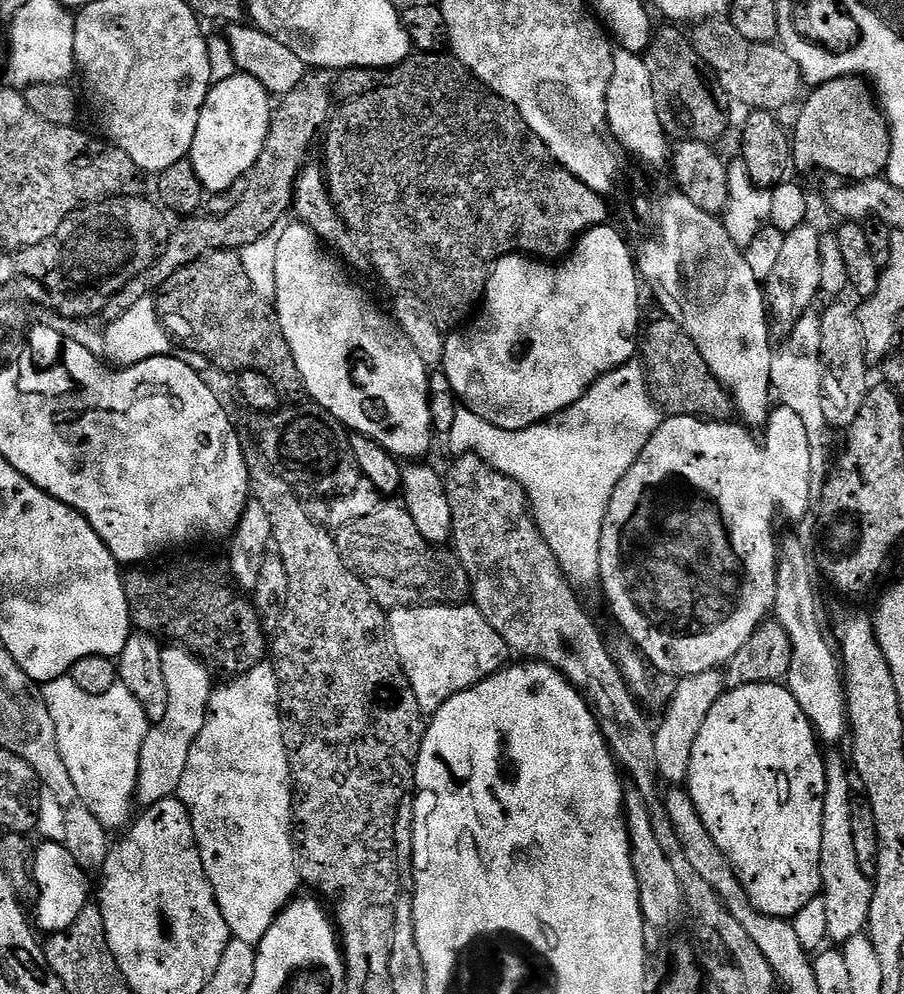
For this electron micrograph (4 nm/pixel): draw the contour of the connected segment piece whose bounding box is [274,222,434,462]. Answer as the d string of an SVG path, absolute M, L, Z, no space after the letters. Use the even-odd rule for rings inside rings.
M299 222L285 223L283 225L284 233L276 236L276 245L278 246L278 254L276 255L276 299L274 307L276 309L276 317L282 326L282 334L286 338L286 342L290 346L290 354L294 354L294 362L298 366L298 374L302 374L302 382L304 383L304 392L309 396L311 403L318 408L324 408L334 418L338 418L338 422L342 422L345 428L351 430L357 436L366 436L378 442L383 446L390 455L403 458L405 461L412 462L417 458L424 458L428 451L432 448L432 436L434 437L434 429L432 427L432 415L430 414L430 402L428 401L428 377L430 375L429 365L422 362L422 358L418 355L418 350L414 350L414 342L410 342L410 338L406 338L406 334L400 325L396 323L391 315L388 316L348 277L348 272L331 256L333 253L322 243L320 237L312 233L312 229L307 224Z

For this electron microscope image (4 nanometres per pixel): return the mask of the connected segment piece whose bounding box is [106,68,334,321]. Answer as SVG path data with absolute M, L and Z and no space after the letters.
M327 68L305 71L302 82L298 82L298 86L294 86L294 90L290 90L290 94L283 96L279 101L278 107L273 111L272 129L268 135L268 141L258 158L258 162L247 177L246 185L248 184L248 189L245 190L244 197L225 216L192 214L187 218L181 219L184 221L181 222L180 228L178 224L178 227L173 231L163 254L149 268L142 270L142 274L138 274L138 278L131 280L108 304L106 316L108 316L107 319L109 321L116 320L123 312L130 310L130 306L134 306L134 302L149 299L153 294L159 293L160 287L166 282L170 282L170 278L174 274L178 274L178 270L182 270L186 266L198 262L198 258L208 256L211 252L231 252L250 246L254 242L258 242L262 237L269 235L273 231L272 227L276 223L279 225L285 219L283 216L287 212L289 215L292 208L292 193L296 190L296 179L300 177L300 173L304 171L306 165L309 163L308 155L312 152L312 143L316 140L316 131L320 127L321 131L329 123L330 117L334 112L334 97L332 95L333 79L333 73Z

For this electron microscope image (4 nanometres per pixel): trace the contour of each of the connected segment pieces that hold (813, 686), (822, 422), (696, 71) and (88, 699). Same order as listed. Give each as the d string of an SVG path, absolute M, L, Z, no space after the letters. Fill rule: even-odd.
M788 536L779 541L778 544L778 559L776 561L776 607L774 609L774 620L780 623L786 630L786 634L789 635L790 644L793 647L793 660L790 662L790 668L786 679L786 686L794 694L794 698L798 702L798 706L802 706L802 710L806 714L806 718L811 722L813 729L821 741L824 740L828 744L836 744L840 739L845 739L846 733L849 731L850 725L848 722L848 699L844 697L844 678L842 675L842 664L838 659L837 653L828 645L828 640L824 637L824 628L820 625L820 608L816 605L816 576L818 580L818 572L814 567L814 560L808 557L808 552L804 549L804 544L796 536Z
M806 314L787 333L788 341L781 348L775 349L770 366L770 378L775 399L794 414L806 426L806 434L810 442L810 474L812 475L812 491L819 494L824 491L824 483L829 478L828 469L828 436L829 431L826 414L822 411L822 326L820 317L816 314ZM813 315L813 316L812 316ZM780 399L780 400L779 400Z
M657 27L655 29L652 41L648 43L648 50L643 53L646 70L650 70L650 78L654 86L654 102L658 110L658 118L662 122L665 133L677 141L697 140L703 144L715 145L716 140L722 139L728 132L729 101L724 95L718 78L710 70L710 66L706 66L706 62L702 62L702 58L698 54L698 50L694 50L691 39L685 33L683 36L676 29L679 27L668 27L672 28Z
M71 675L43 685L42 694L54 719L59 754L74 786L78 786L82 802L104 828L123 829L134 816L132 804L136 800L142 742L146 742L150 727L138 698L122 683L114 685L109 693L92 697L75 684Z

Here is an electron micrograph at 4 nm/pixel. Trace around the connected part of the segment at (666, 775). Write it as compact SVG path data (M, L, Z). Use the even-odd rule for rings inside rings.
M703 672L693 676L682 676L675 681L676 689L668 700L668 709L664 712L664 721L655 725L654 750L658 757L658 776L665 785L680 786L687 781L690 770L690 754L694 754L694 742L698 742L698 730L706 722L714 702L726 690L725 673Z

